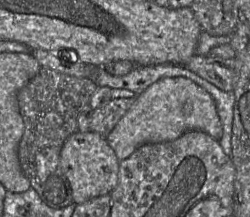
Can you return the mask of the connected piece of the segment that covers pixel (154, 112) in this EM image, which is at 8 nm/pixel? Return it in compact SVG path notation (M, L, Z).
M188 78L161 79L135 97L133 105L105 138L119 161L141 145L171 142L192 130L202 131L218 141L222 137L223 127L214 99Z

